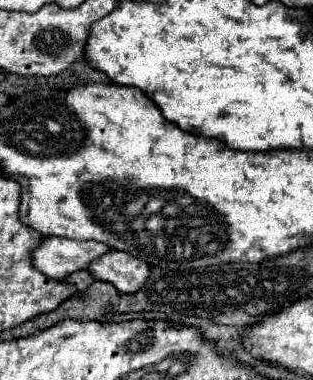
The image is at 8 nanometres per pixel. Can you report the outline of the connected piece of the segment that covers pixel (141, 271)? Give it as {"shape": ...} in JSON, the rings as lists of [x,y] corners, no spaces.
{"shape":[[[112,250],[102,258],[96,258],[88,266],[88,270],[96,280],[114,284],[122,294],[140,290],[140,286],[144,286],[146,278],[150,276],[150,268],[144,260],[138,260],[132,254],[118,250]]]}

